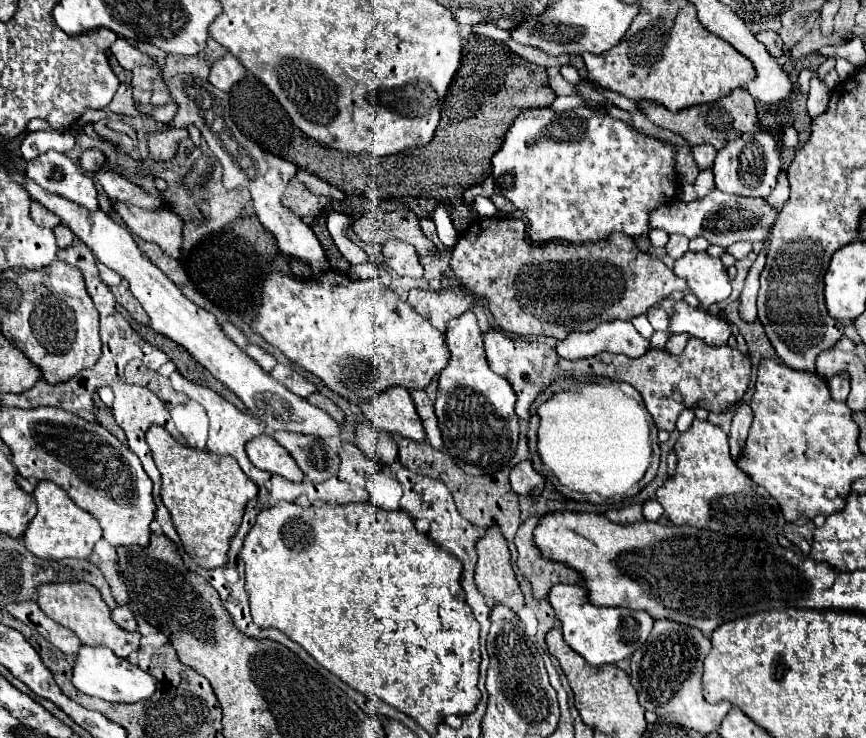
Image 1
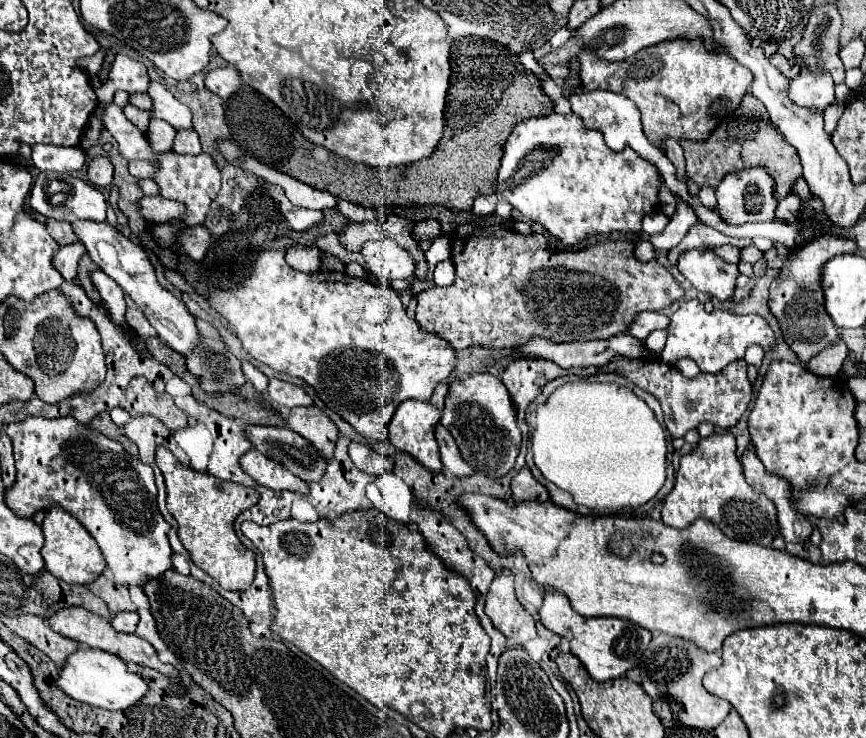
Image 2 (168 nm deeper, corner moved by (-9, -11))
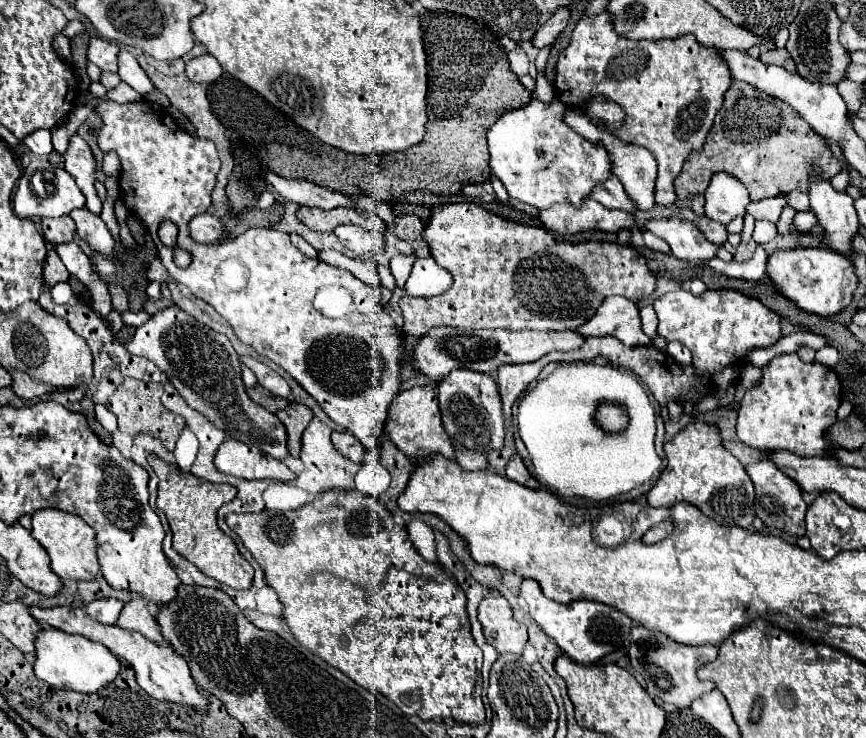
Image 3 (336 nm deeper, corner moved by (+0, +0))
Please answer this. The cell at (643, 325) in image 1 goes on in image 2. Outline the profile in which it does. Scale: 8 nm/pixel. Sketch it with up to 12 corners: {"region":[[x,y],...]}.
{"region":[[653,331],[647,337],[647,347],[661,353],[667,341],[665,331]]}

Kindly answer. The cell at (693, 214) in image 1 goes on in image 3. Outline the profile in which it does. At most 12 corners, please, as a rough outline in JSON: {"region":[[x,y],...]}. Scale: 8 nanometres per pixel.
{"region":[[610,178],[588,198],[624,212],[636,212],[620,180]]}

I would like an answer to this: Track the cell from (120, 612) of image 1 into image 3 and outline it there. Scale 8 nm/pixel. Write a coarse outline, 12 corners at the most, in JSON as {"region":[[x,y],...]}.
{"region":[[92,600],[86,610],[102,624],[116,624],[120,600]]}

